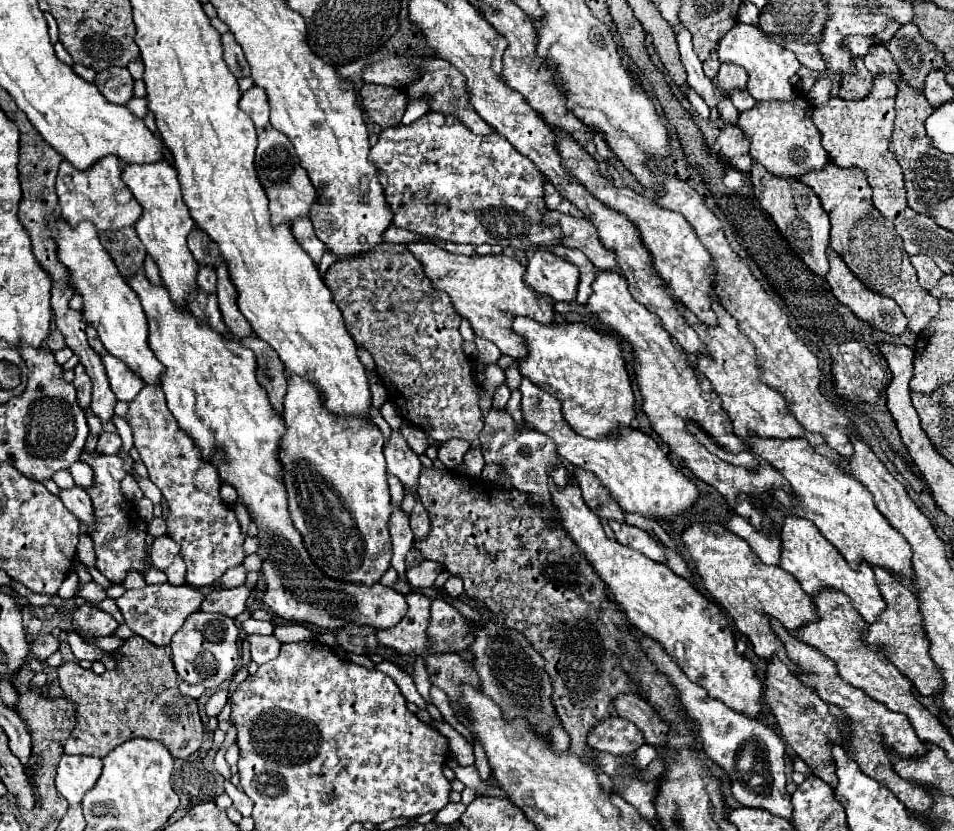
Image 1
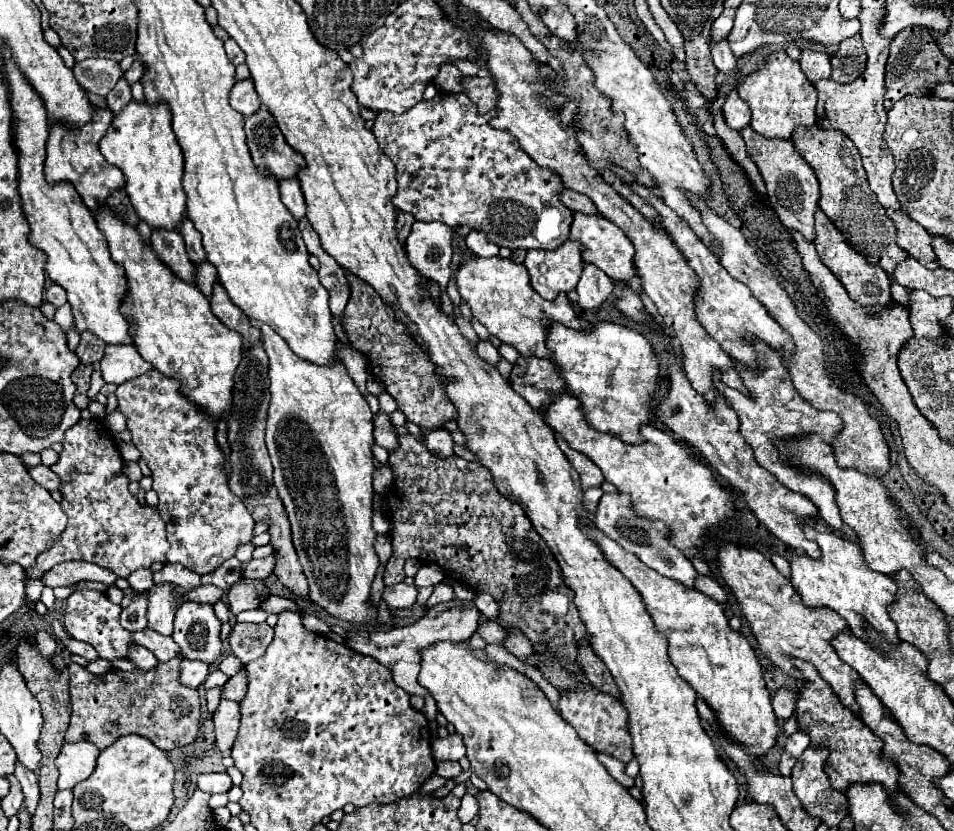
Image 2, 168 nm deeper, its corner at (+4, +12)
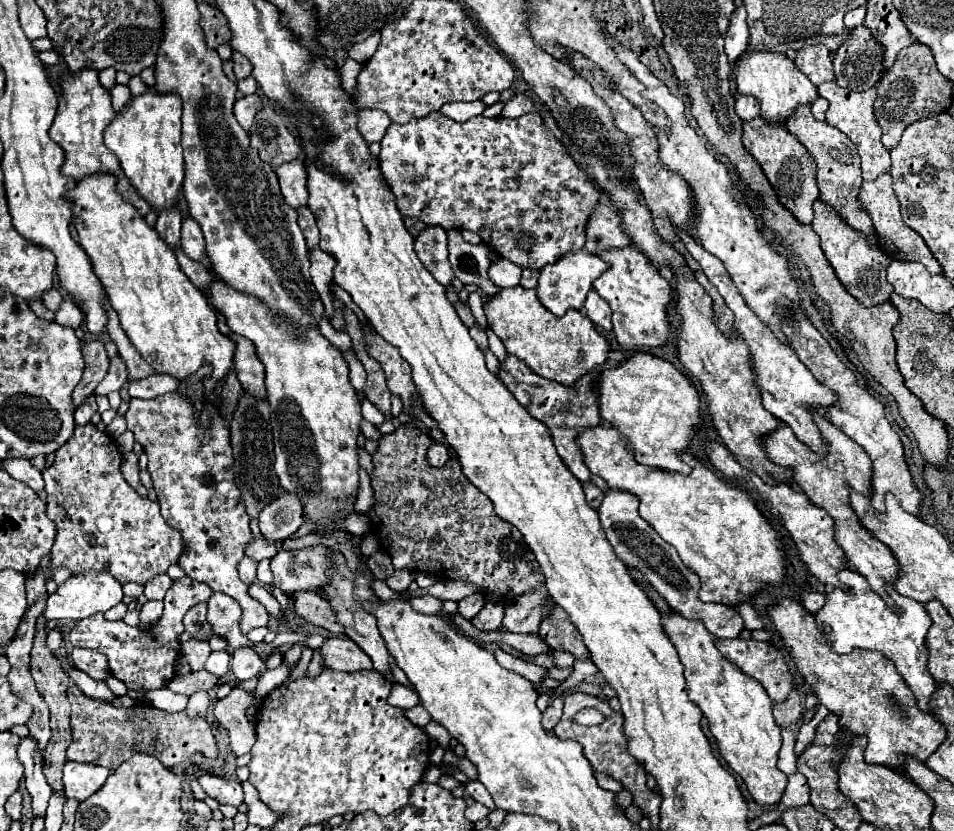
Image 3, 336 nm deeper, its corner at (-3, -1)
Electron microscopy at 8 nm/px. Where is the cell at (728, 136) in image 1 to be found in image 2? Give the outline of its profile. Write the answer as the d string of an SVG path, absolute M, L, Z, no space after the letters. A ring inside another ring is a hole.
M737 86L729 92L725 104L723 104L723 116L725 116L725 122L729 128L741 132L749 120L751 120L751 110L749 106L739 98L737 93Z

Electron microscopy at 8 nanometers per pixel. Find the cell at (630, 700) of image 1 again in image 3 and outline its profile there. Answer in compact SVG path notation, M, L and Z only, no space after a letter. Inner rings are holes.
M554 605L552 613L542 619L542 623L540 623L540 637L552 649L568 651L576 659L588 657L588 649L582 643L582 635L578 633L576 625L570 621L568 613L560 605Z

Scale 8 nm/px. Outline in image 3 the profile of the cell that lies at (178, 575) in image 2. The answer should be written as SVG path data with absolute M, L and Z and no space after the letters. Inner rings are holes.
M182 577L182 579L176 579L172 583L172 587L168 589L168 593L164 597L166 607L164 607L162 619L154 627L136 629L136 627L126 625L124 621L106 621L104 615L98 613L96 617L86 617L84 621L78 621L70 629L68 641L74 647L98 649L100 653L104 653L108 657L112 675L116 679L120 679L122 683L126 683L128 689L134 689L134 691L162 689L176 675L176 663L180 659L180 639L178 637L184 633L184 625L182 625L184 613L192 605L196 605L200 601L208 601L210 595L212 595L212 589L208 589L208 585L204 585L200 581L192 581L190 577Z

